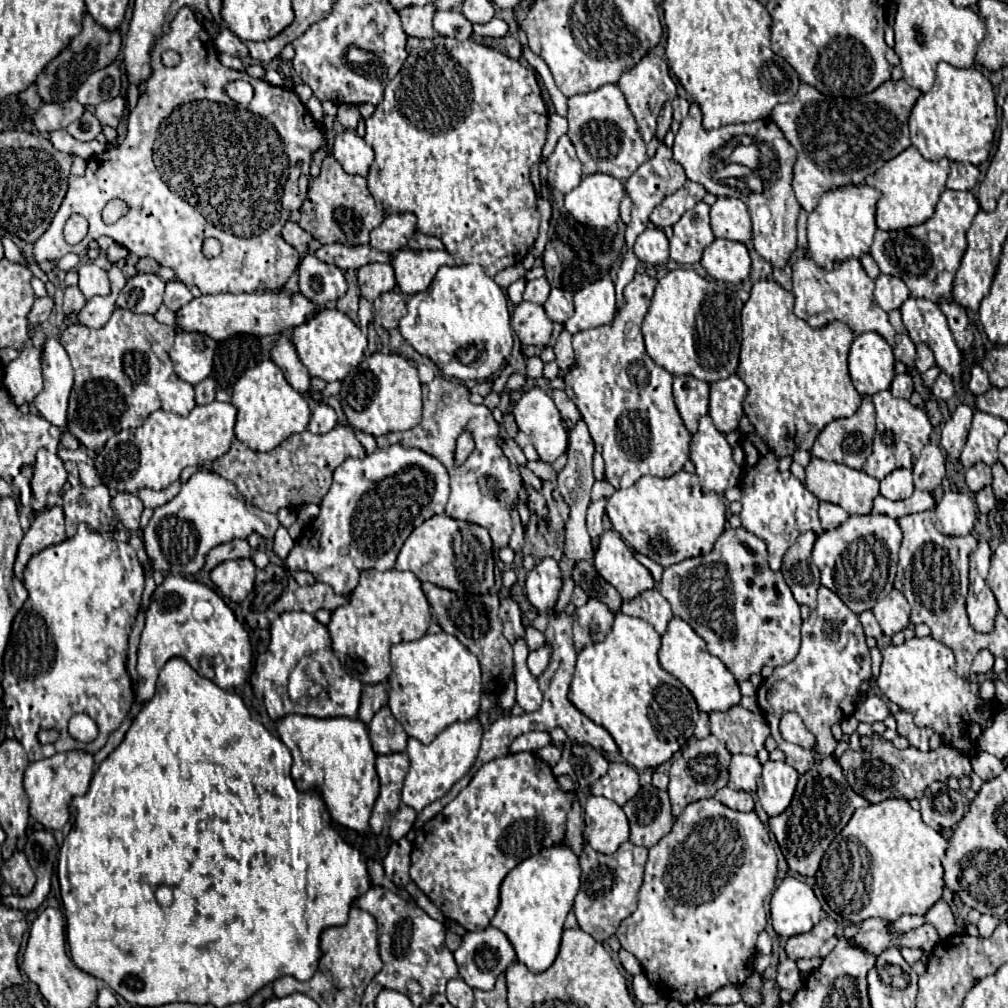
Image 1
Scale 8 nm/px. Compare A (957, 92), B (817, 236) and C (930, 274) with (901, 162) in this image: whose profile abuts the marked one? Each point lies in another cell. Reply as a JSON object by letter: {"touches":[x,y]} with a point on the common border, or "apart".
{"A":{"touches":[926,158]},"B":{"touches":[876,202]},"C":{"touches":[913,225]}}

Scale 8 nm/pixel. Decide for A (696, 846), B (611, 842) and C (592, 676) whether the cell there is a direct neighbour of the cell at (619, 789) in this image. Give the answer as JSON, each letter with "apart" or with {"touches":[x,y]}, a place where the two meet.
{"A":"apart","B":{"touches":[606,798]},"C":{"touches":[630,765]}}

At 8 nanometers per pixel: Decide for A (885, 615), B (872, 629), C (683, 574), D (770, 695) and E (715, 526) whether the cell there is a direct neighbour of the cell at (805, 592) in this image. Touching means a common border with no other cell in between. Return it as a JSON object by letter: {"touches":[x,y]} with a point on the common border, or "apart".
{"A":"apart","B":"apart","C":{"touches":[789,588]},"D":{"touches":[815,598]},"E":"apart"}

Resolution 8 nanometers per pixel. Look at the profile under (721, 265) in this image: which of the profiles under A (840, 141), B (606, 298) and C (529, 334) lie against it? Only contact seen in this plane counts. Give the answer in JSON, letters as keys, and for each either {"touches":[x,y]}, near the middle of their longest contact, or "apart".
{"A":"apart","B":"apart","C":"apart"}

